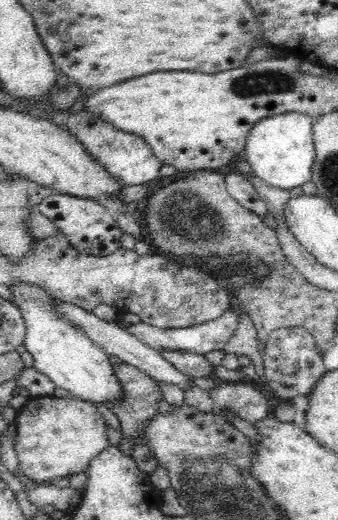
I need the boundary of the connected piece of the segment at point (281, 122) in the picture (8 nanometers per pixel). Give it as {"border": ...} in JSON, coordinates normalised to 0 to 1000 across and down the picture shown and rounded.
{"border":[[[891,215],[802,219],[766,231],[734,252],[716,306],[740,315],[751,337],[784,346],[799,358],[834,365],[893,358],[920,346],[932,306],[923,233],[917,221]]]}

